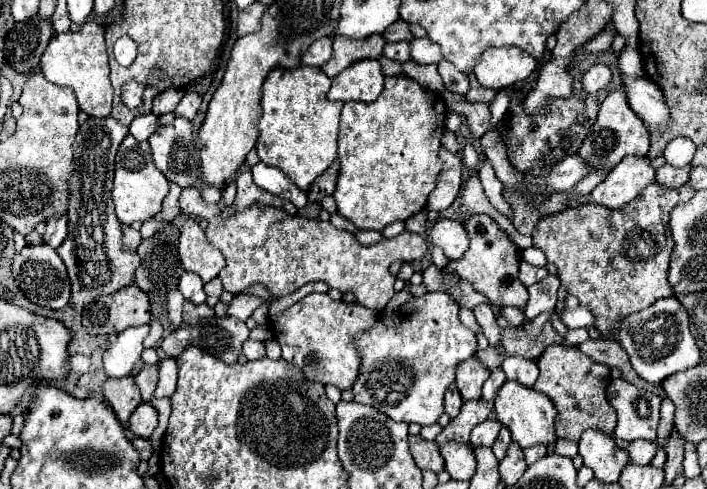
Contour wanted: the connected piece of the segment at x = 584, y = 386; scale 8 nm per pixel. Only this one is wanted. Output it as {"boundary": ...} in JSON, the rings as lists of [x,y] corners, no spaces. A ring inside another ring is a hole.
{"boundary":[[[549,345],[539,357],[537,365],[541,373],[533,389],[547,395],[557,409],[555,417],[557,439],[567,439],[577,443],[579,435],[587,431],[587,427],[597,427],[605,435],[613,435],[617,415],[605,397],[605,387],[611,381],[609,367],[591,361],[577,347],[567,347],[567,345]]]}

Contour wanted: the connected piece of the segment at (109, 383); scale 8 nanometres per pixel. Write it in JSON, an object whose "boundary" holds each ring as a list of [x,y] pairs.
{"boundary":[[[133,377],[107,379],[103,383],[103,395],[105,395],[107,405],[115,411],[115,415],[121,423],[127,423],[129,415],[141,403],[141,395],[133,383]]]}

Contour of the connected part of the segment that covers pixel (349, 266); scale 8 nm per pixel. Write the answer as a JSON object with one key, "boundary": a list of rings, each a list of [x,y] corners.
{"boundary":[[[193,187],[181,193],[179,203],[189,217],[207,219],[209,225],[205,235],[227,259],[219,279],[223,281],[223,289],[231,295],[241,295],[253,285],[263,285],[273,299],[279,299],[305,283],[323,281],[341,293],[353,293],[359,305],[383,311],[387,301],[395,295],[395,277],[389,273],[391,263],[415,261],[427,251],[427,241],[409,231],[393,239],[381,239],[377,245],[363,247],[357,243],[355,235],[335,229],[329,221],[293,217],[283,209],[267,205],[251,205],[233,217],[221,217],[221,209],[205,203]]]}

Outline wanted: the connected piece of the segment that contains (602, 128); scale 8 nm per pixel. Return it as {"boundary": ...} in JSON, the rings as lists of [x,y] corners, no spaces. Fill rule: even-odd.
{"boundary":[[[619,87],[619,89],[611,91],[607,95],[607,99],[601,103],[597,121],[591,127],[589,135],[585,137],[577,155],[583,159],[583,163],[591,163],[591,169],[595,167],[595,169],[611,171],[623,157],[627,157],[627,155],[647,157],[647,151],[649,151],[649,133],[647,133],[643,121],[627,105],[623,87]]]}

